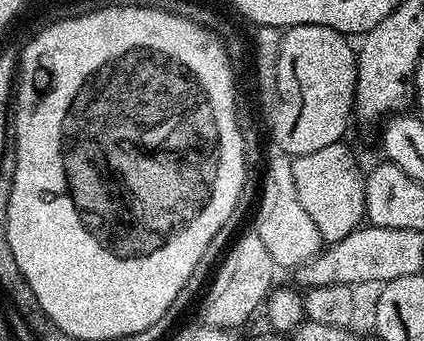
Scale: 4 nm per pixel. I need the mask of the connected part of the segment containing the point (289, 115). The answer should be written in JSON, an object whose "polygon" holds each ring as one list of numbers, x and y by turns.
{"polygon":[[294,25,283,34,281,39,281,54,278,55,277,65,277,87,276,99,272,113,272,137,276,140,276,149,279,152,288,154,289,157,301,157,310,155,310,151,318,151,322,147,330,147,330,143,341,140,348,129,348,120,351,122,354,117,354,106,356,103,356,54,357,50,351,45,345,34,334,31,325,25]]}

